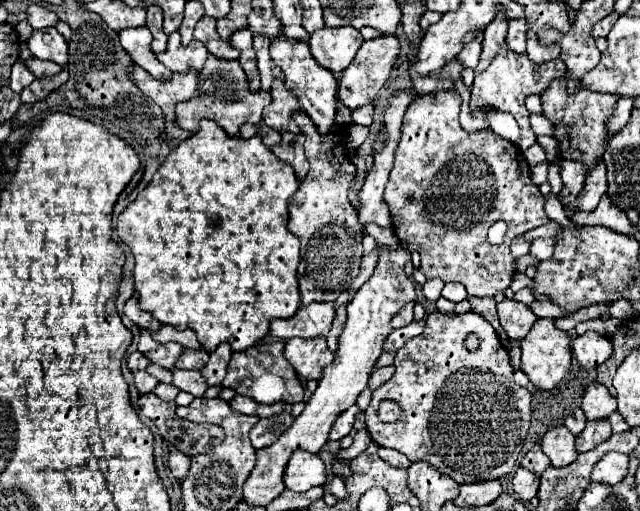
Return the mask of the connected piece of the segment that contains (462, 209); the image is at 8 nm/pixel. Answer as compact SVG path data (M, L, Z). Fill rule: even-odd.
M432 92L432 94L424 94L424 96L416 96L412 100L412 104L408 106L406 114L404 114L404 122L402 122L402 140L398 144L398 150L396 150L396 162L394 162L394 168L390 172L390 180L384 188L384 202L388 204L390 208L390 214L392 214L392 228L400 240L400 246L406 248L408 252L418 252L422 256L422 264L420 264L420 270L424 272L426 278L440 278L442 282L460 282L466 286L466 292L468 296L494 296L496 292L502 292L510 286L514 274L516 274L516 258L510 254L510 242L512 238L516 238L518 234L524 234L536 226L542 226L548 222L548 216L544 212L544 196L540 194L538 186L530 180L530 166L528 162L524 160L522 152L508 140L504 140L502 136L494 134L492 130L484 130L484 132L464 132L460 122L458 122L458 114L460 114L460 104L462 104L462 98L458 92ZM498 220L504 220L508 224L508 230L506 230L506 240L502 244L490 244L486 240L486 234L488 234L488 228L498 222Z

